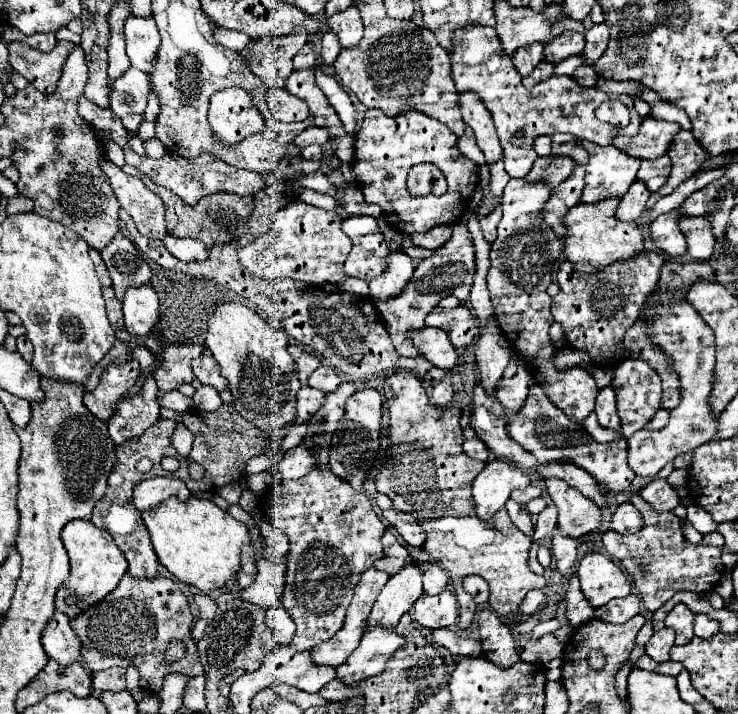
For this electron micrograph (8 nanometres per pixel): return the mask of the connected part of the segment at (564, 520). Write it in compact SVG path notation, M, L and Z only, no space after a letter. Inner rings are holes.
M546 479L552 503L558 507L558 531L568 537L582 537L602 525L602 511L594 501L572 489L560 479Z

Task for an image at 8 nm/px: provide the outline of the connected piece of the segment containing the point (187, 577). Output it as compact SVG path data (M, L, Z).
M194 495L188 501L170 497L162 505L142 511L142 519L150 531L158 561L178 581L196 585L206 593L224 587L230 577L238 575L242 545L250 543L250 533L244 523L236 521L228 511L222 511L214 501Z

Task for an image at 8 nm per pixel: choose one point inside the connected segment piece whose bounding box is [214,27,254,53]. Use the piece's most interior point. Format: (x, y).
(233, 40)

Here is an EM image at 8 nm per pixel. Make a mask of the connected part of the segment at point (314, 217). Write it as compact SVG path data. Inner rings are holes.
M292 199L274 215L274 225L264 235L256 237L246 247L236 249L240 263L254 275L266 279L288 277L296 281L304 281L308 285L322 285L324 281L332 281L338 285L342 293L352 293L366 297L368 283L346 277L344 261L352 249L350 237L342 231L342 217L332 211L324 211L320 207L308 205L300 199Z

